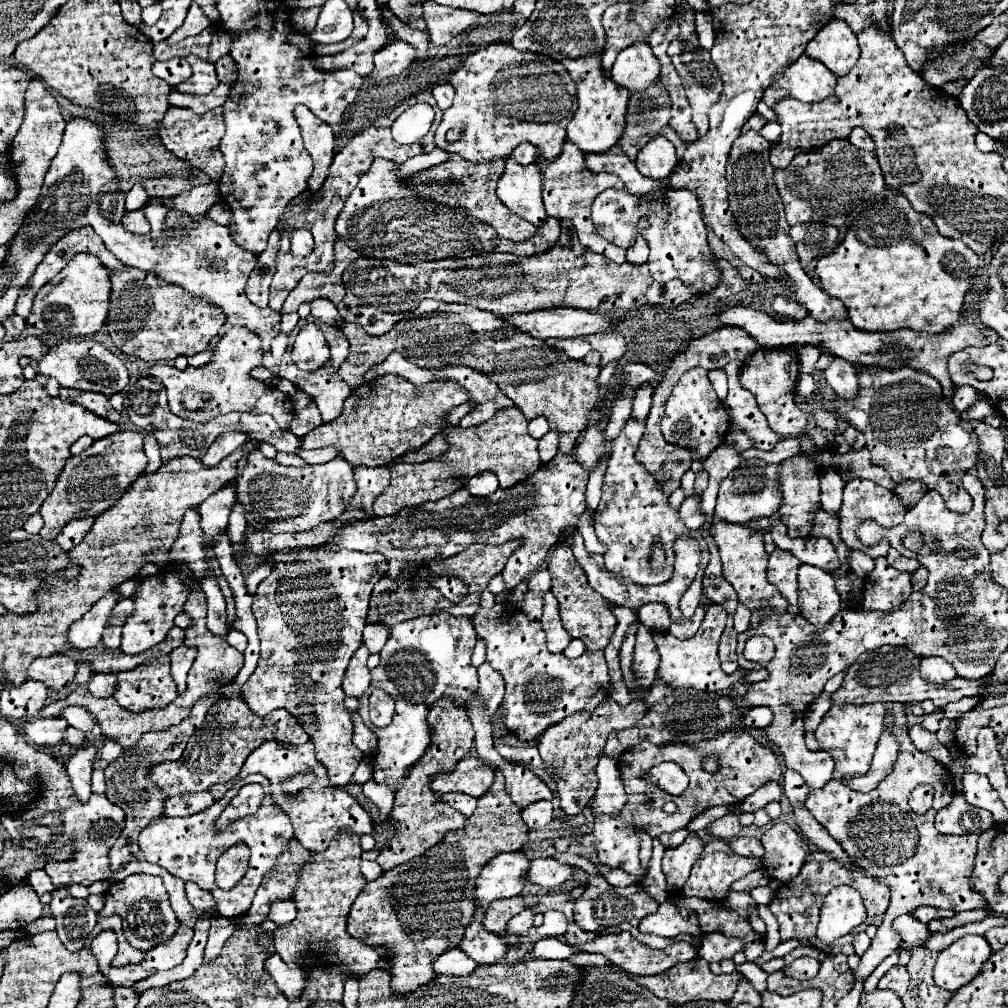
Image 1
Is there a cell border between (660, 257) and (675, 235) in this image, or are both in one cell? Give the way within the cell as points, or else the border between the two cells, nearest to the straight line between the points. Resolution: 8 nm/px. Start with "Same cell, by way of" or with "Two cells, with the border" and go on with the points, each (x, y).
Same cell, by way of (667, 246)

